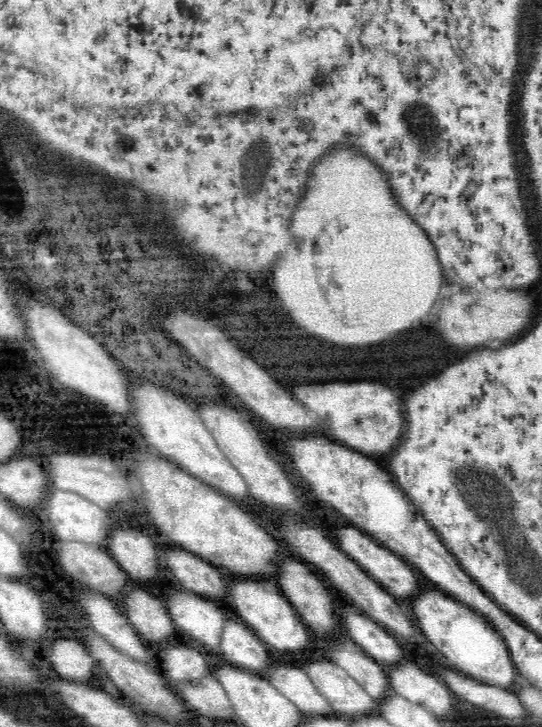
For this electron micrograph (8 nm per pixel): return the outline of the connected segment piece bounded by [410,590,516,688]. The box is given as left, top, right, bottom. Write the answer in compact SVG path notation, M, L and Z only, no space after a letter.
M418 590L418 594L414 594L410 614L420 632L446 656L448 664L456 666L460 672L470 674L478 682L500 688L508 688L514 682L516 666L512 664L510 652L502 636L488 620L484 620L470 608L462 606L460 602L454 602L438 590Z

